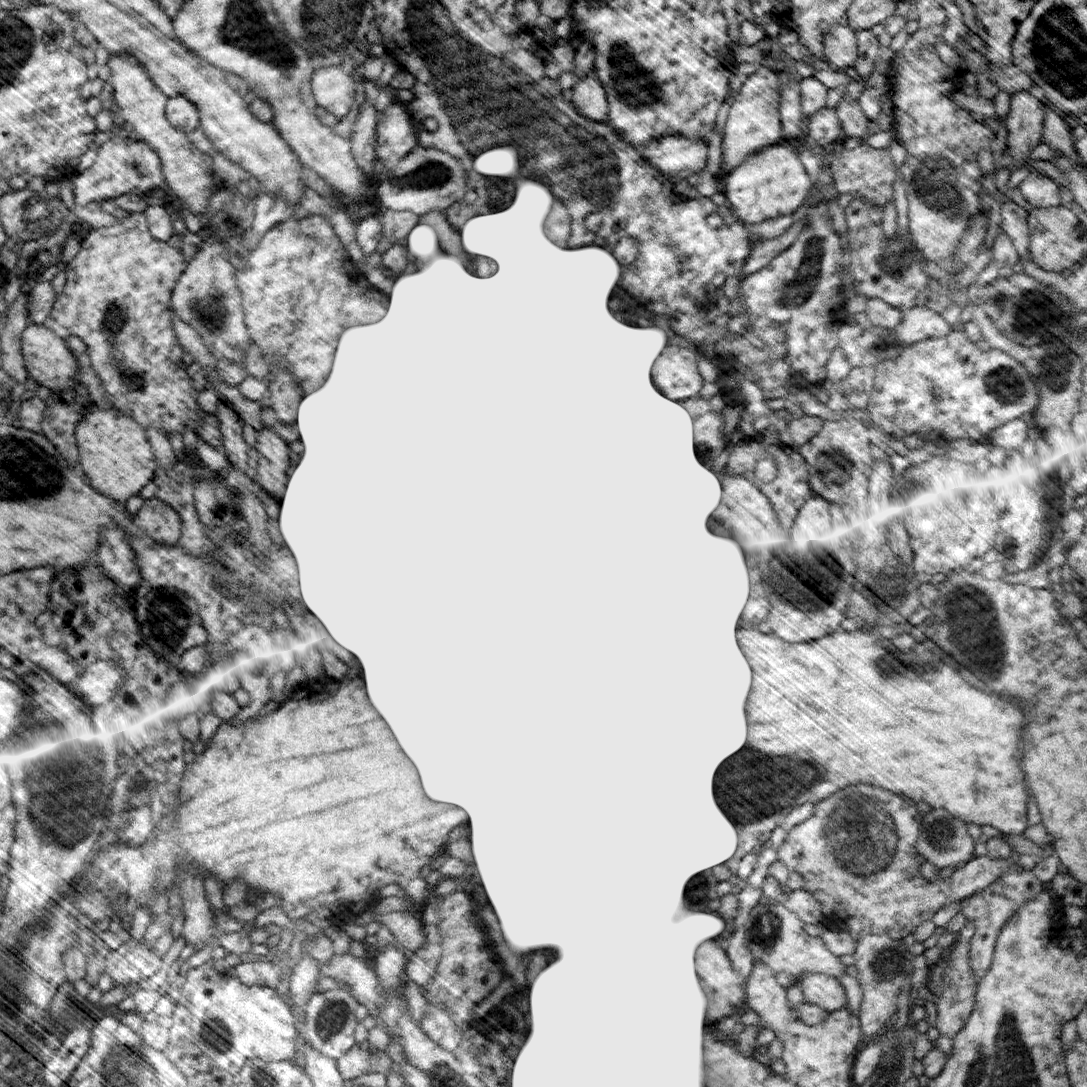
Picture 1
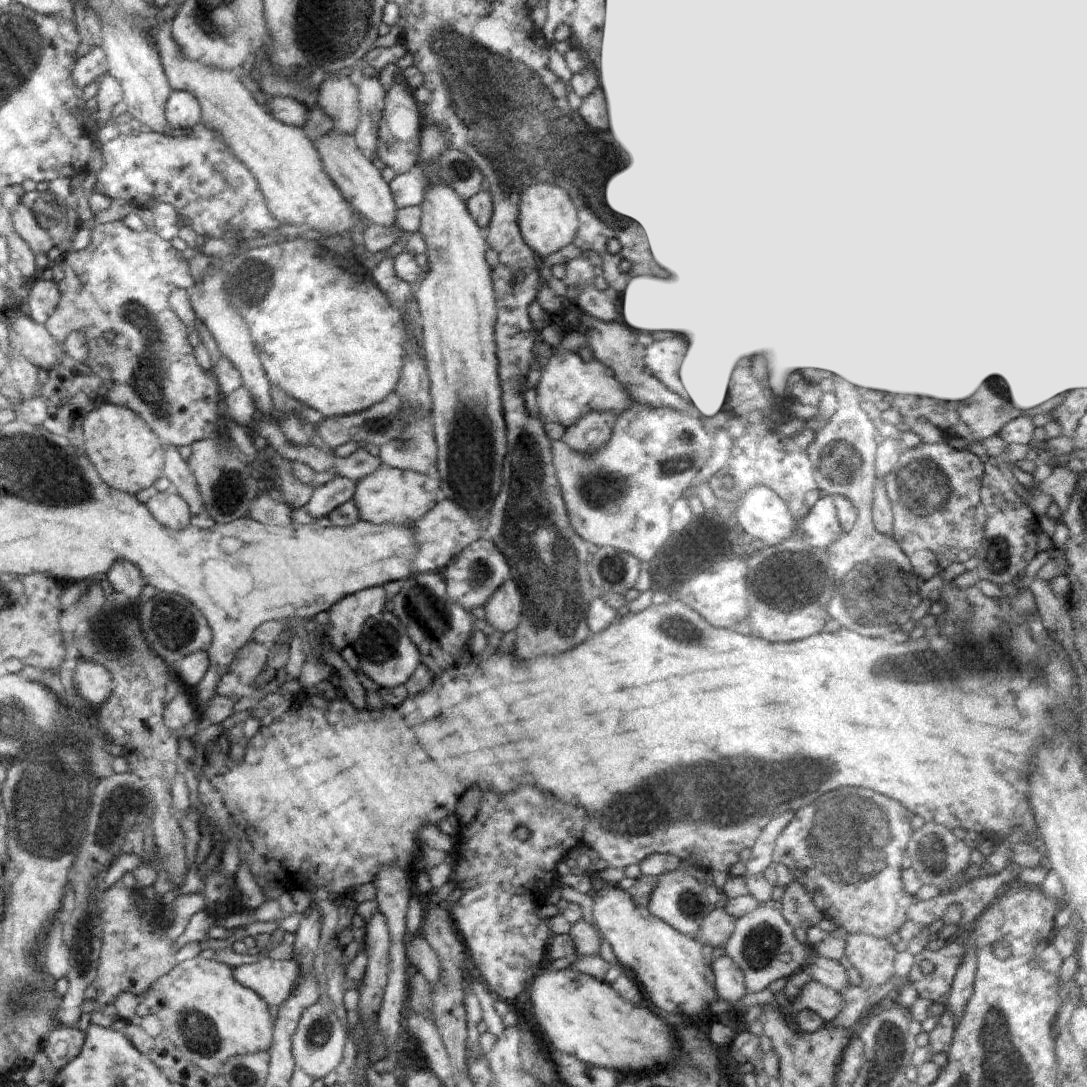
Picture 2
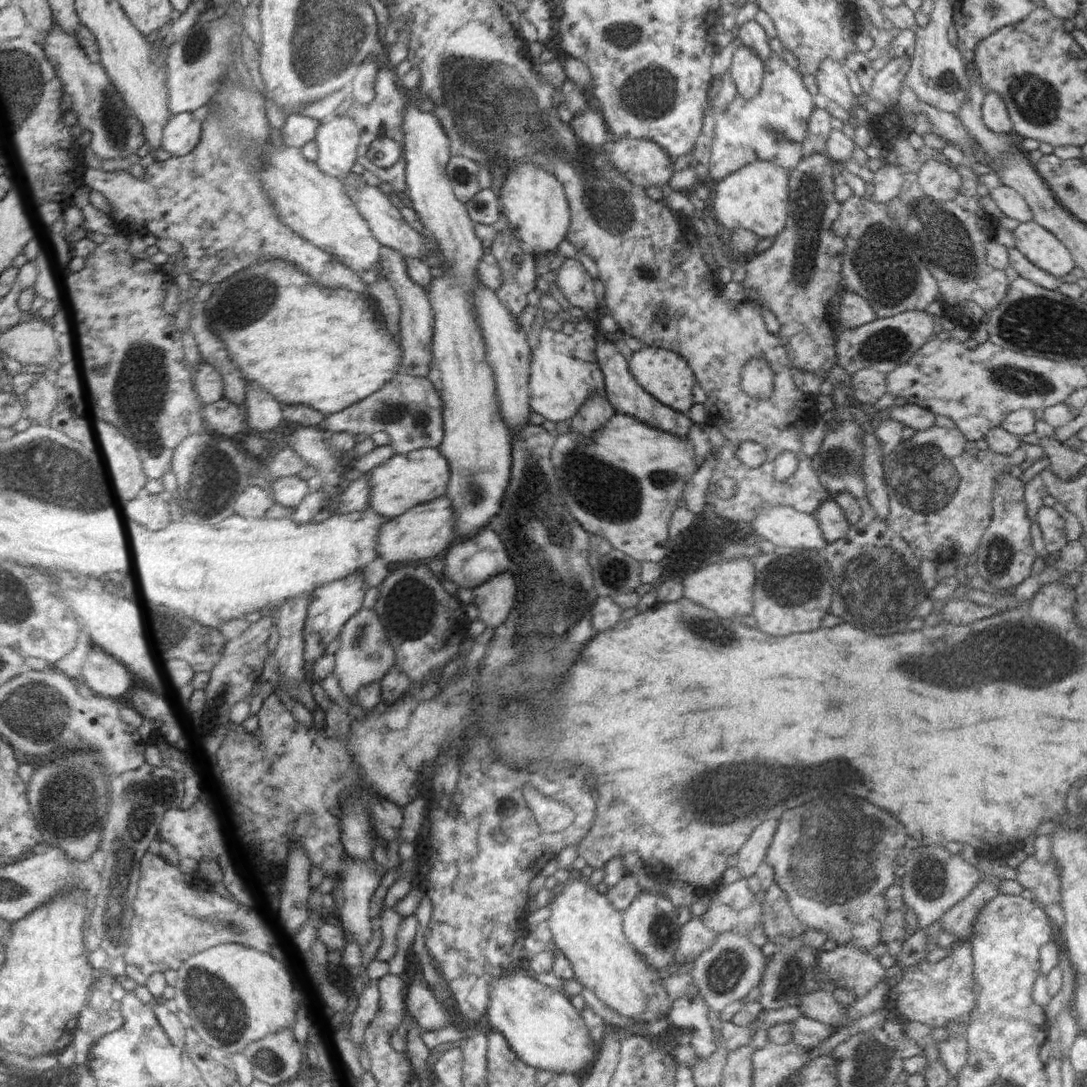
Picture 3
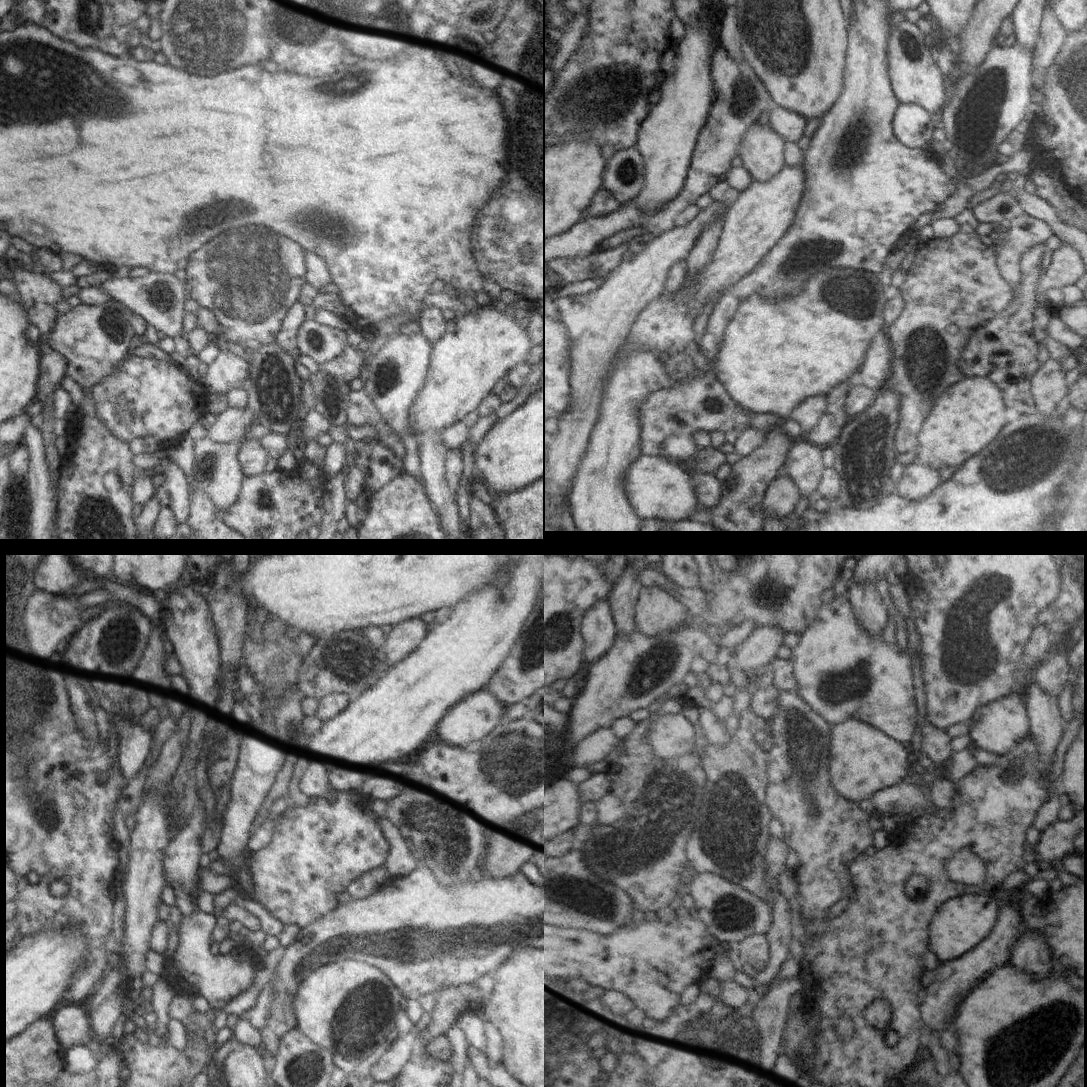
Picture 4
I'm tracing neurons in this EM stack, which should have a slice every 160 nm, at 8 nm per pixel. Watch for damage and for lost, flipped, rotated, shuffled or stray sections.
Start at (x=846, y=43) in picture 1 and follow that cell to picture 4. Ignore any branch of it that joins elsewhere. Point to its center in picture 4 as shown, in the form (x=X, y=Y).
(x=759, y=649)

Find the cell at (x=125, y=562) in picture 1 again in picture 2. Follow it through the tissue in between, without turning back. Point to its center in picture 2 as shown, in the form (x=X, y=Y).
(x=124, y=579)

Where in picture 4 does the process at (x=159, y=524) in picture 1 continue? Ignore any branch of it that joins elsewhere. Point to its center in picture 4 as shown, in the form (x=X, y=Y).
(x=919, y=481)

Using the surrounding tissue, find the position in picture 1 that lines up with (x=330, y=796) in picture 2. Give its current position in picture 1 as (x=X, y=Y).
(x=339, y=793)

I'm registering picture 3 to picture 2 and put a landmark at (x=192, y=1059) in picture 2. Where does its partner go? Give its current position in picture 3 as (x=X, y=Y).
(x=226, y=1044)

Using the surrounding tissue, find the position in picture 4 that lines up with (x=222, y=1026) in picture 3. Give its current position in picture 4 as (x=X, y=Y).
(x=346, y=1043)

